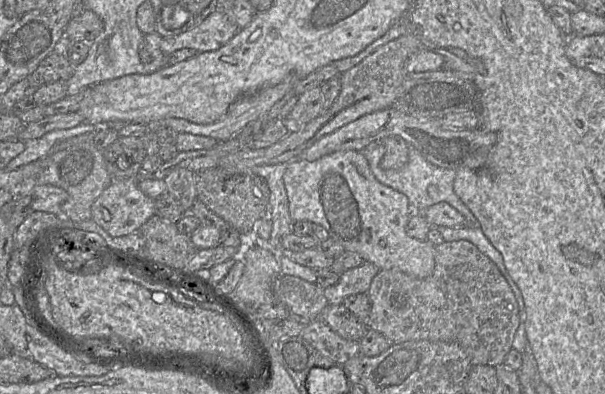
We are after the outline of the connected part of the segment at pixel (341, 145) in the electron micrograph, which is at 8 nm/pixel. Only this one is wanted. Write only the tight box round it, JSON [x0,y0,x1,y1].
[297,107,498,169]

